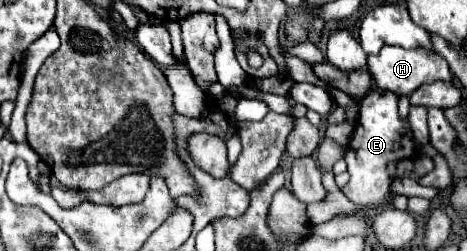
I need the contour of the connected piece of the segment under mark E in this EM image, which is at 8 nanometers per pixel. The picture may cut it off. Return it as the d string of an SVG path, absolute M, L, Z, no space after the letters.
M381 89L370 91L361 102L359 121L353 132L345 155L347 171L351 175L349 183L343 187L347 199L355 205L387 205L391 179L387 175L387 165L401 159L413 159L417 155L415 137L407 119L399 115L395 93L381 93Z

